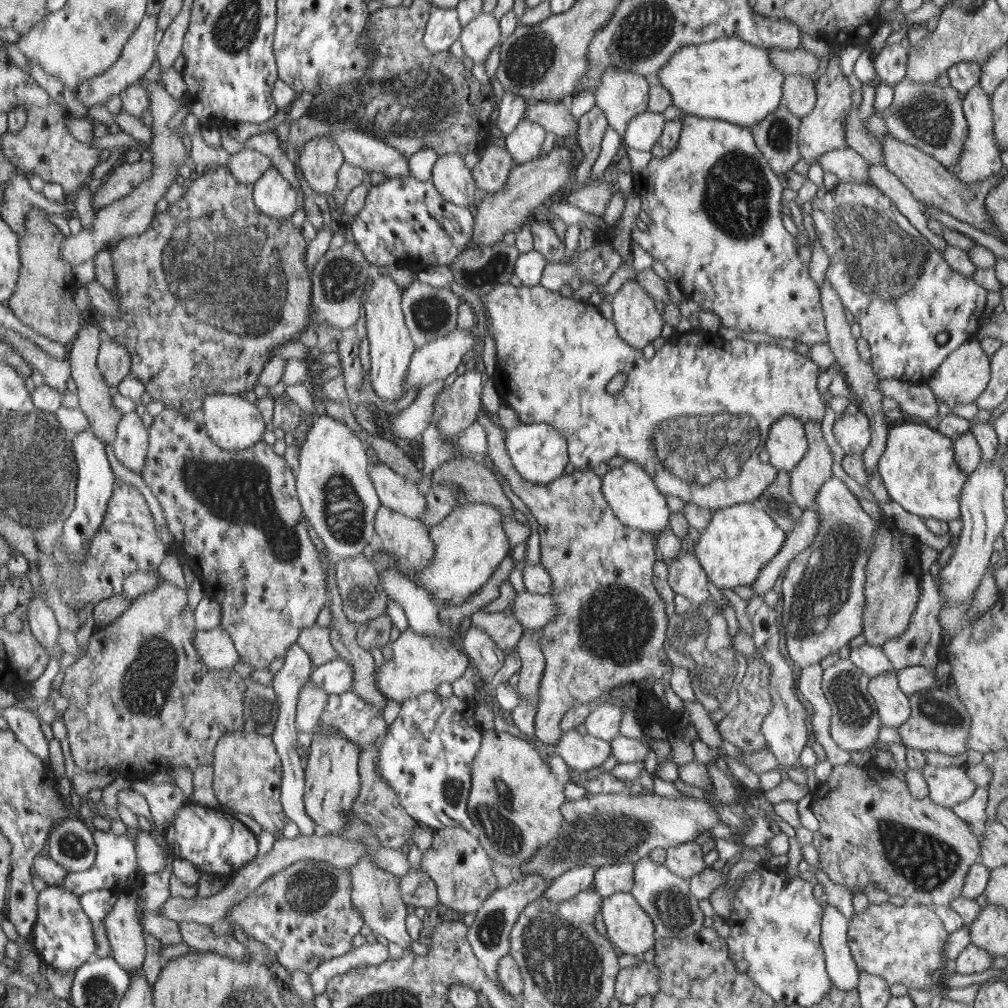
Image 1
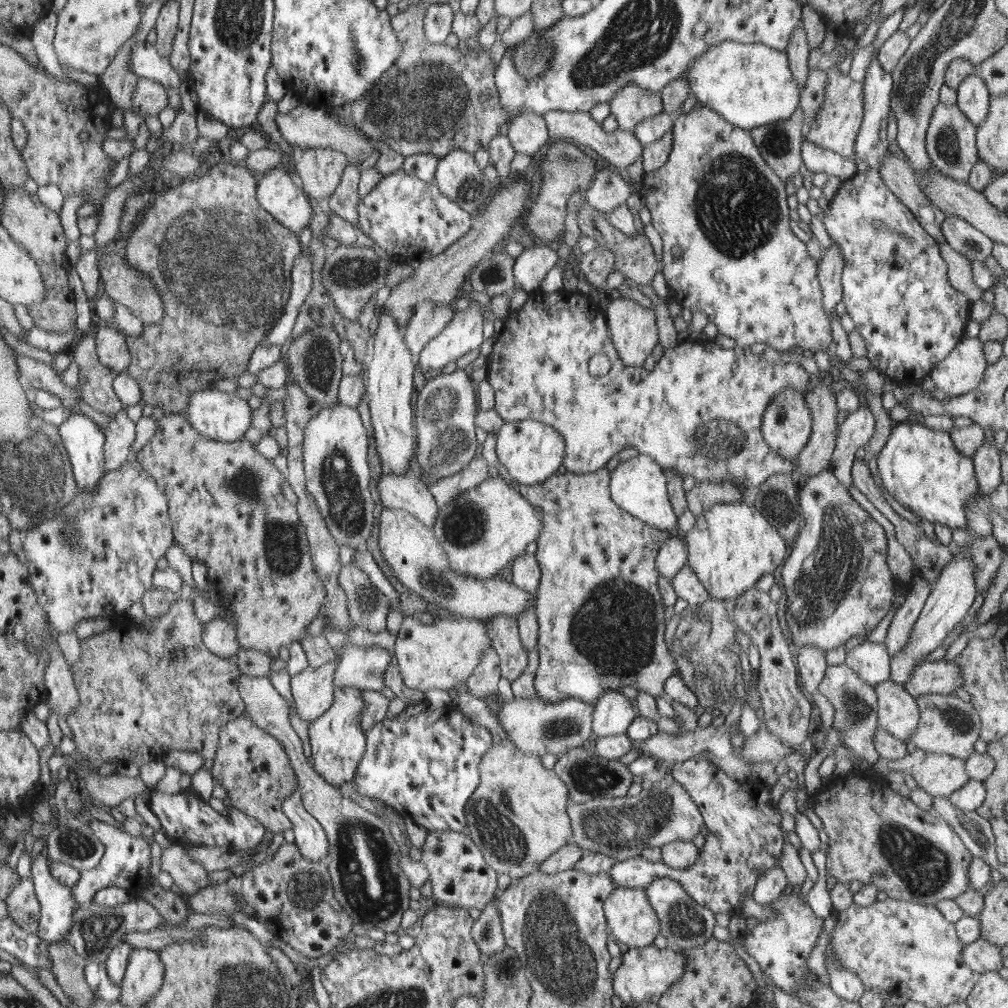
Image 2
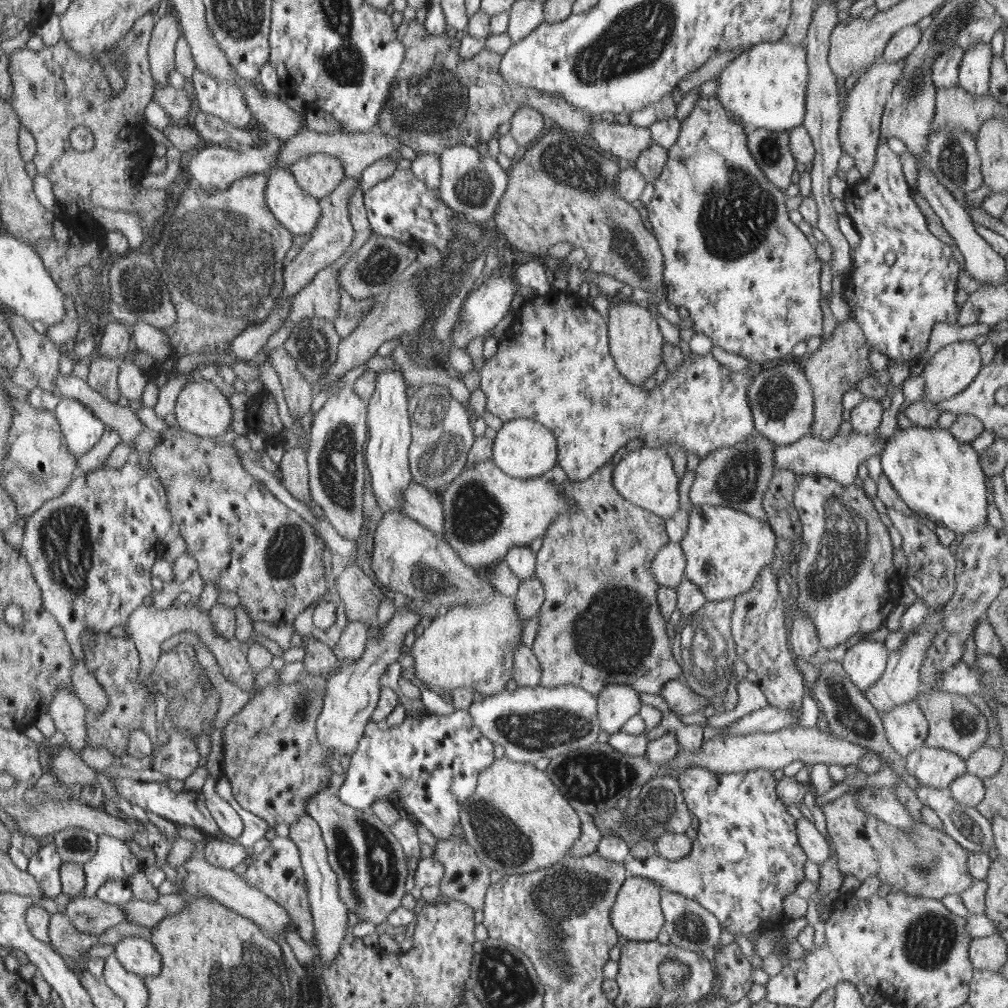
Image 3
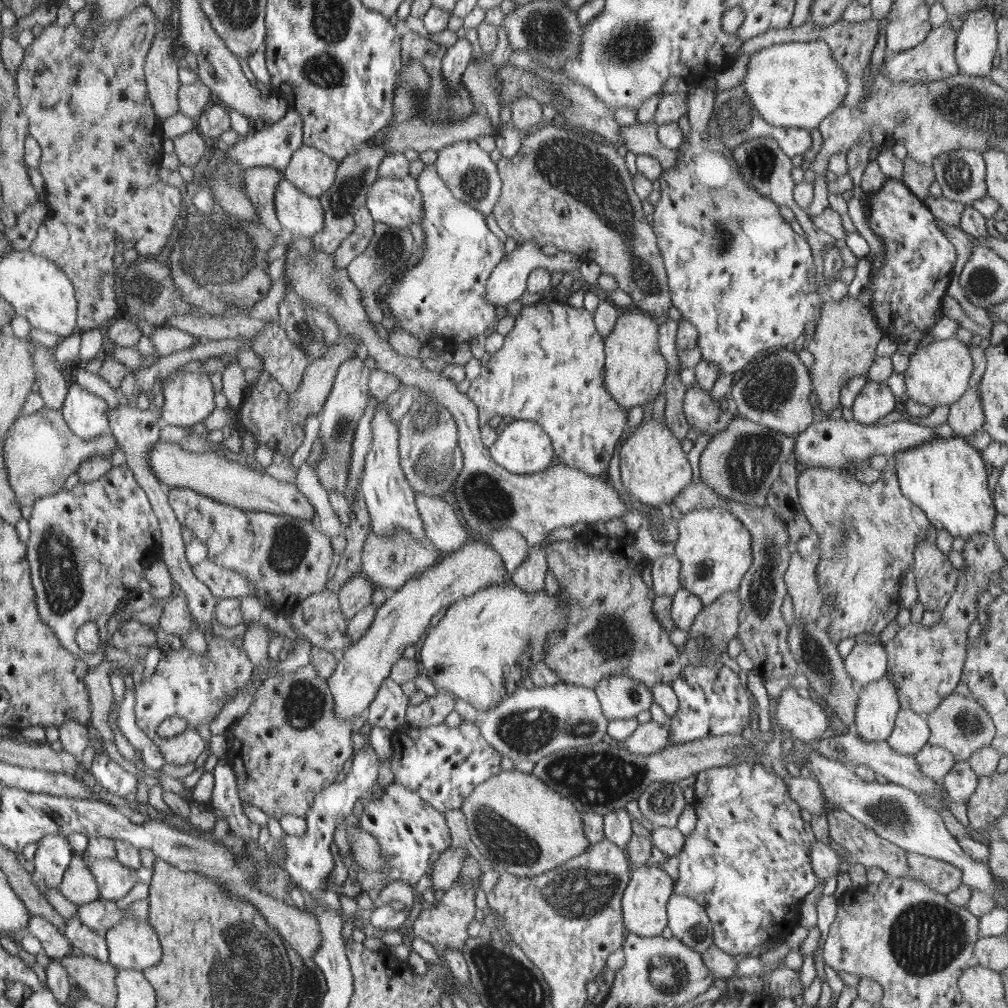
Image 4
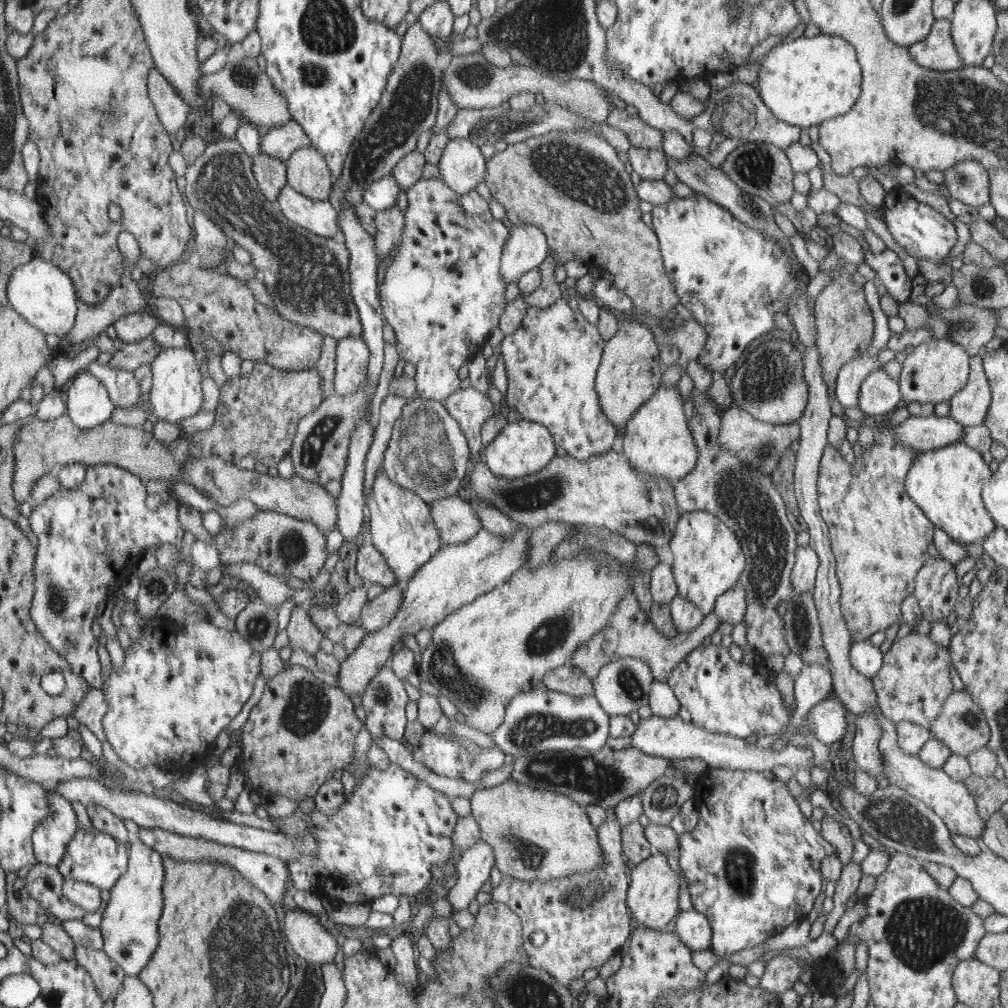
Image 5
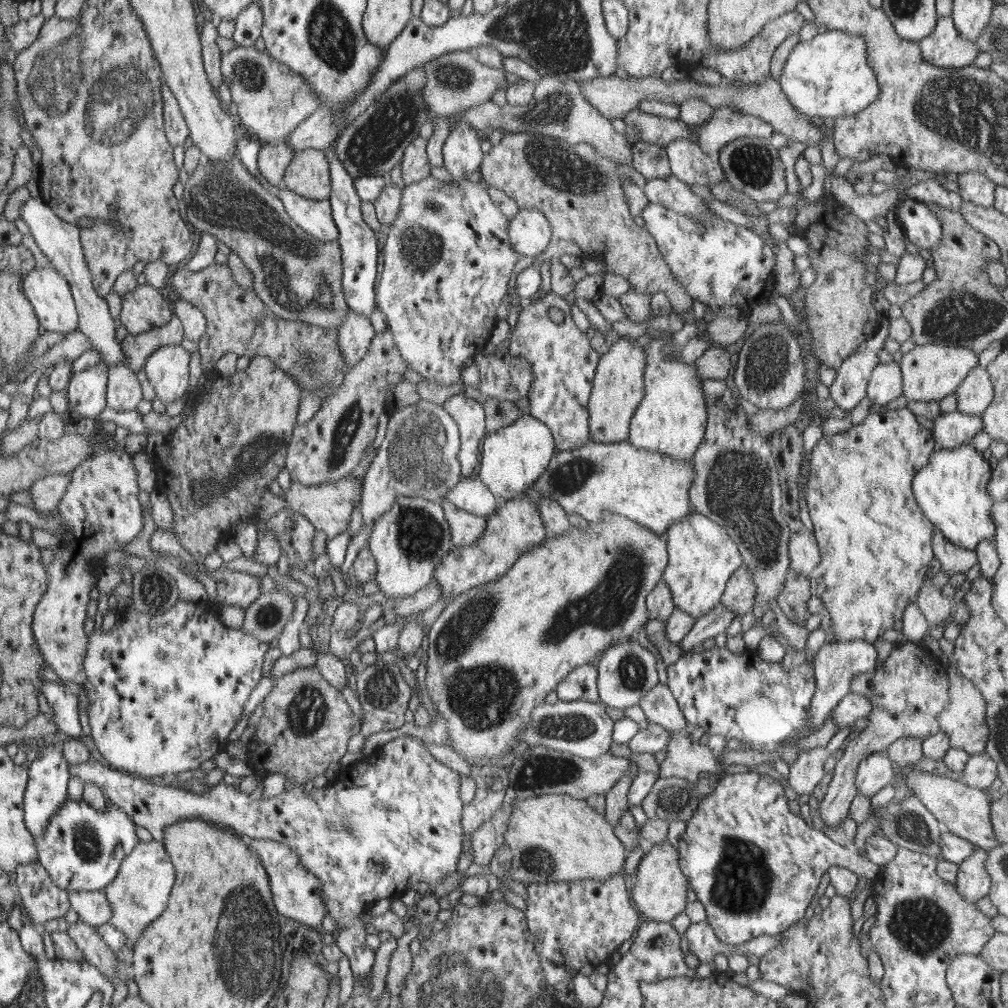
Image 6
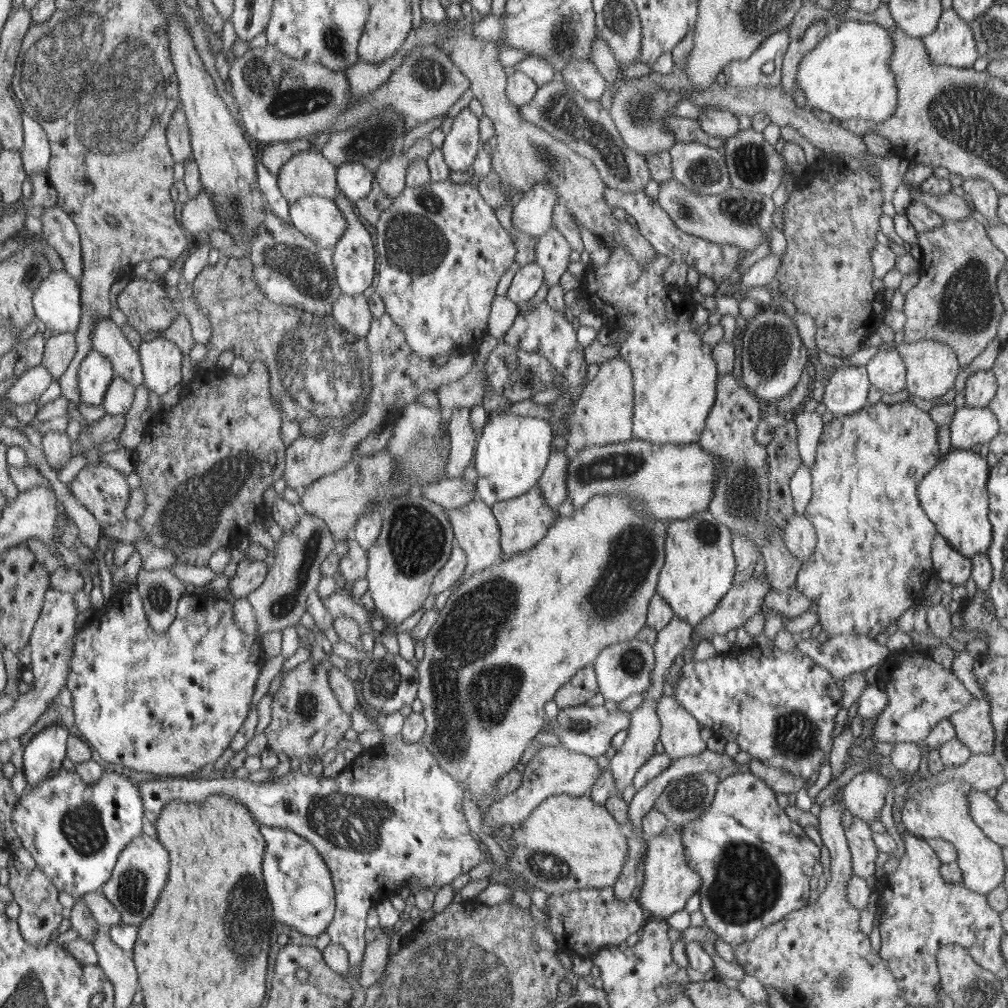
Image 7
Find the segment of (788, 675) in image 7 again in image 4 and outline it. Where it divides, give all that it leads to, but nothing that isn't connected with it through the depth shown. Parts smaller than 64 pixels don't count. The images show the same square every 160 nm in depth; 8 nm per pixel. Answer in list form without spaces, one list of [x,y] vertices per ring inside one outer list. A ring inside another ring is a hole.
[[[715,661],[715,666],[708,666],[700,662],[695,667],[683,663],[681,672],[670,682],[670,687],[678,698],[677,710],[670,716],[668,726],[668,742],[684,743],[693,739],[716,737],[724,734],[741,734],[743,726],[749,723],[749,713],[752,709],[754,698],[745,686],[741,686],[737,674],[733,673],[727,666]]]

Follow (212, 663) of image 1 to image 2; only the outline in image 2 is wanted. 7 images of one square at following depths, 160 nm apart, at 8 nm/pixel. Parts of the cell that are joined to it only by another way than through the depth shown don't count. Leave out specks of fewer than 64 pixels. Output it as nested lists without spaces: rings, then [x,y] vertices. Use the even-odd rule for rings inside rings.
[[[222,614],[214,616],[205,622],[204,632],[201,633],[204,646],[220,659],[232,658],[239,649],[236,641],[234,626],[227,623]]]

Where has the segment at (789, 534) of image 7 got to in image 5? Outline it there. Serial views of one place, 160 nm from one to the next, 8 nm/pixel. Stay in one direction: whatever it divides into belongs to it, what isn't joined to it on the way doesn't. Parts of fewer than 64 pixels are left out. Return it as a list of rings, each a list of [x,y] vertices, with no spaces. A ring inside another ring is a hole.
[[[797,546],[794,550],[794,565],[789,576],[792,592],[812,592],[818,568],[818,558],[811,547]]]

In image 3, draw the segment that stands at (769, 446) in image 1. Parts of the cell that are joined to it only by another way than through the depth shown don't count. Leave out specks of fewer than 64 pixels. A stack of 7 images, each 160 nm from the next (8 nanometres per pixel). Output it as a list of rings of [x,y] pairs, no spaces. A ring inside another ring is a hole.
[[[777,361],[758,367],[748,384],[746,397],[754,431],[780,449],[786,449],[809,434],[813,419],[813,401],[811,387],[805,378],[801,362]]]

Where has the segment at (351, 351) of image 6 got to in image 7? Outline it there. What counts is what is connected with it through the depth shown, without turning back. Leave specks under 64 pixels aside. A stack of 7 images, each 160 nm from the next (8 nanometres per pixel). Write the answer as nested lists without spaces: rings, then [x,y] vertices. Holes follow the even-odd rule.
[[[340,294],[333,302],[331,313],[337,323],[341,324],[349,334],[366,337],[371,329],[372,317],[363,295]]]

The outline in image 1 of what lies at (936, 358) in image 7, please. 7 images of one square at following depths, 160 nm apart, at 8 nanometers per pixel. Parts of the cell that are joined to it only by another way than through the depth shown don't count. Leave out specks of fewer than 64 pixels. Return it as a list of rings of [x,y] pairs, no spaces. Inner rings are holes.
[[[974,337],[953,350],[924,383],[930,388],[934,397],[939,402],[946,404],[948,408],[953,408],[958,404],[973,403],[990,379],[989,364],[990,357],[981,351],[981,347],[979,347],[979,343]]]

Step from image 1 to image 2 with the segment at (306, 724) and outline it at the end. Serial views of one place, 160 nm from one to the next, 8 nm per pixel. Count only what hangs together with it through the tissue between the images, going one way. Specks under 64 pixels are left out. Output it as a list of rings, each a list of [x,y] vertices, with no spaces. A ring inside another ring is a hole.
[[[338,658],[317,668],[307,667],[290,677],[290,693],[297,716],[310,723],[332,703],[332,674]]]

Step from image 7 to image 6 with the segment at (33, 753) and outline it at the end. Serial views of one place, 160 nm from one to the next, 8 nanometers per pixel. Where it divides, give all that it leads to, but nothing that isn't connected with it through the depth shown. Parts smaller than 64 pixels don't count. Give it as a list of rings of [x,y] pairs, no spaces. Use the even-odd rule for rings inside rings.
[[[42,681],[41,692],[53,710],[53,722],[59,729],[61,737],[80,736],[81,723],[77,715],[78,699],[75,689],[56,682]],[[57,740],[51,749],[41,751],[38,759],[33,759],[26,769],[28,772],[27,789],[24,791],[24,822],[32,837],[41,837],[45,824],[57,813],[57,809],[64,805],[68,782],[69,765],[64,758],[60,741]]]

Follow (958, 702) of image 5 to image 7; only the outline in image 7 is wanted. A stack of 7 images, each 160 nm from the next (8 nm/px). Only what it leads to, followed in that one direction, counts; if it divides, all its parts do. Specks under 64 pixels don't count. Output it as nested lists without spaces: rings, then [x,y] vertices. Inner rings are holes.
[[[971,696],[967,706],[952,712],[948,719],[952,722],[955,738],[961,741],[971,754],[991,754],[994,736],[987,700]]]

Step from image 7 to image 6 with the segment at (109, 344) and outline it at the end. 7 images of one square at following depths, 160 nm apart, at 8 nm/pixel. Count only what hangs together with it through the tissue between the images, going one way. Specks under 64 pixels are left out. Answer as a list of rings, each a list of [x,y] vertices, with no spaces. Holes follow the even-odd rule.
[[[28,197],[19,207],[19,217],[29,229],[39,250],[49,260],[50,266],[67,279],[71,288],[72,299],[75,300],[76,311],[79,312],[78,331],[91,343],[91,350],[100,355],[105,364],[122,364],[127,366],[128,356],[124,348],[115,341],[115,324],[108,312],[106,302],[96,295],[92,287],[92,277],[80,246],[80,235],[77,225],[65,222],[47,206],[40,197]]]

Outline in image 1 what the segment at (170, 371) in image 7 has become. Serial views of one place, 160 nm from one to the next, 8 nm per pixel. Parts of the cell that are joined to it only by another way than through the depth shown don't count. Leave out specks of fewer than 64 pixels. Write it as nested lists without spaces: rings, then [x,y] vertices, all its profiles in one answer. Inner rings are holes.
[[[231,394],[209,395],[202,401],[203,427],[211,436],[212,442],[223,450],[241,451],[259,442],[265,430],[263,420],[255,404],[249,404],[243,397]]]

